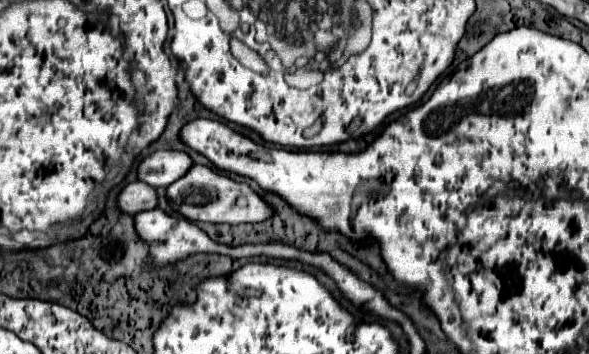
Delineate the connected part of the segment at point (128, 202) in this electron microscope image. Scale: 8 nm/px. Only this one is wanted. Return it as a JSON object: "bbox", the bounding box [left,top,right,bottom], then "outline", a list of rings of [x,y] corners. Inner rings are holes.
{"bbox":[116,182,156,214],"outline":[[[132,182],[122,188],[116,200],[120,212],[126,214],[138,214],[142,210],[156,208],[156,190],[144,182]]]}

